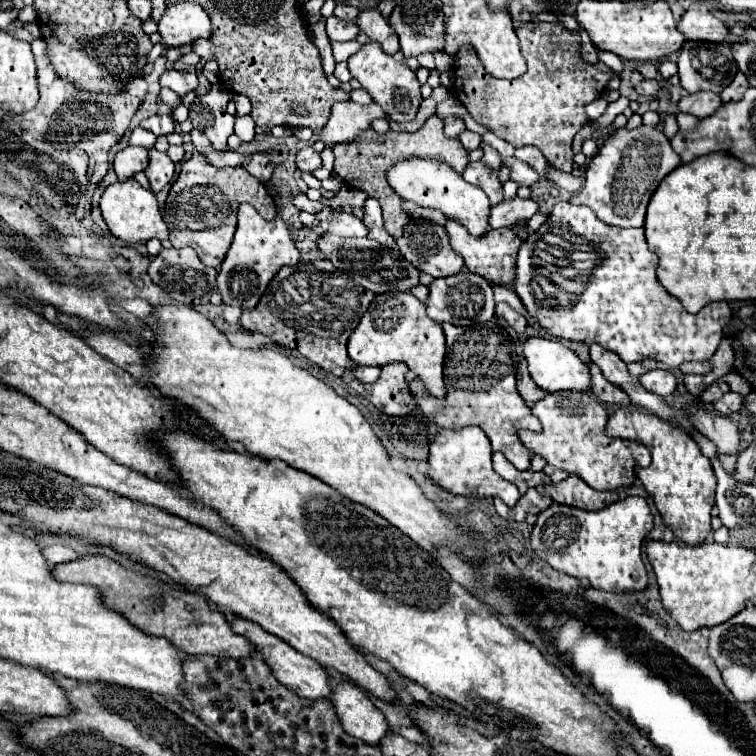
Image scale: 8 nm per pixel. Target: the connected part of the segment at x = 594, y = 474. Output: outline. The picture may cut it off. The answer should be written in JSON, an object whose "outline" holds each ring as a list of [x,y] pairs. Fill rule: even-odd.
{"outline":[[[548,392],[538,400],[530,412],[540,420],[542,430],[518,430],[522,444],[542,456],[554,468],[566,470],[568,474],[580,476],[594,490],[616,490],[634,482],[634,466],[642,466],[646,448],[638,442],[610,438],[606,434],[608,414],[602,404],[590,392]]]}

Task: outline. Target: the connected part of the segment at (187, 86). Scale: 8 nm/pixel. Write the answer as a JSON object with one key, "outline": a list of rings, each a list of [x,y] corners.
{"outline":[[[166,70],[160,76],[160,86],[166,86],[166,88],[174,90],[176,94],[184,96],[184,94],[188,94],[188,92],[198,88],[198,76],[194,72],[180,74],[178,70]]]}

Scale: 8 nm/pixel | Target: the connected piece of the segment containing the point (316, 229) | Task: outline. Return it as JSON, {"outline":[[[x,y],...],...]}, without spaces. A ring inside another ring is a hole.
{"outline":[[[322,210],[318,214],[300,212],[300,222],[308,226],[316,236],[324,234],[336,234],[336,236],[366,236],[368,230],[364,222],[352,214],[346,214],[344,210]]]}

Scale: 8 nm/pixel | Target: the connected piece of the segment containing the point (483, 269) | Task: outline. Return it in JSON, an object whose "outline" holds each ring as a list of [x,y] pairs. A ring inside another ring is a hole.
{"outline":[[[448,220],[446,230],[448,230],[448,236],[450,236],[452,250],[464,258],[464,266],[470,272],[484,276],[490,284],[498,284],[498,286],[506,286],[506,288],[510,288],[514,284],[514,280],[516,280],[516,254],[522,246],[522,238],[518,236],[518,232],[514,228],[490,230],[488,236],[474,238],[474,236],[468,234],[468,230],[462,228],[462,224]]]}

